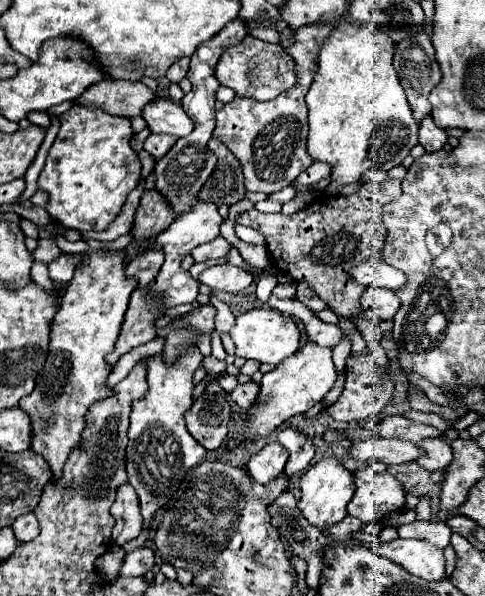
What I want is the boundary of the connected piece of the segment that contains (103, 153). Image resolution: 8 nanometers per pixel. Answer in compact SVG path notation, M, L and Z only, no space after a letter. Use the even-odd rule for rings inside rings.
M73 105L69 111L65 111L59 117L59 121L61 121L61 129L57 133L55 143L49 149L45 167L39 175L39 189L49 195L45 211L51 215L51 219L55 223L59 223L65 229L103 231L119 215L129 191L135 189L135 185L139 183L139 177L141 177L139 157L129 145L129 141L133 137L131 123L127 117L111 117L101 109L91 111L91 109L83 109L77 105Z

